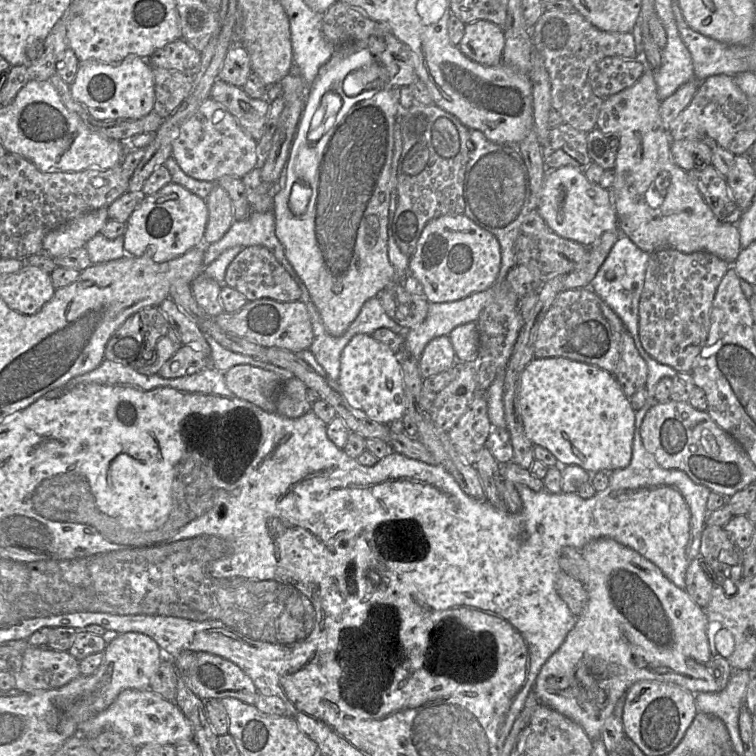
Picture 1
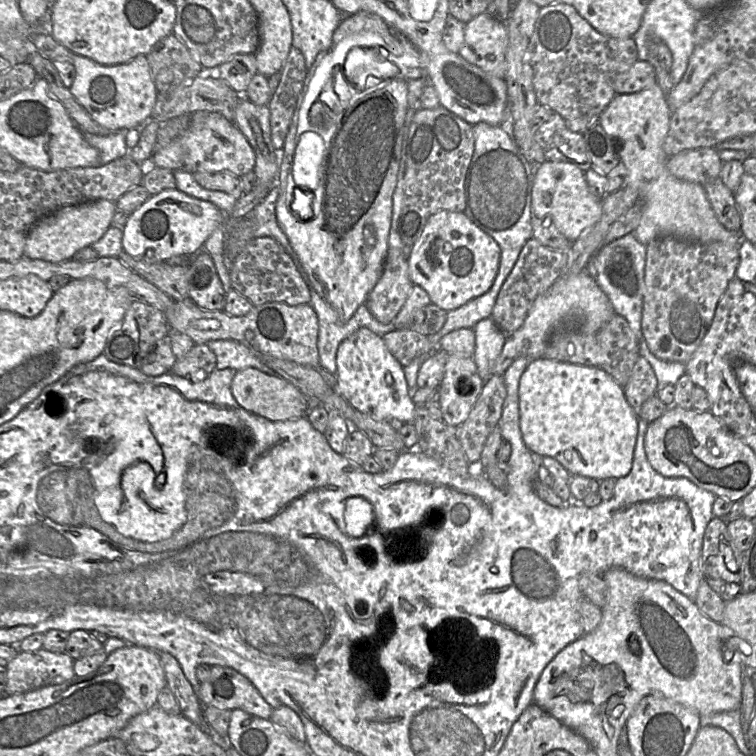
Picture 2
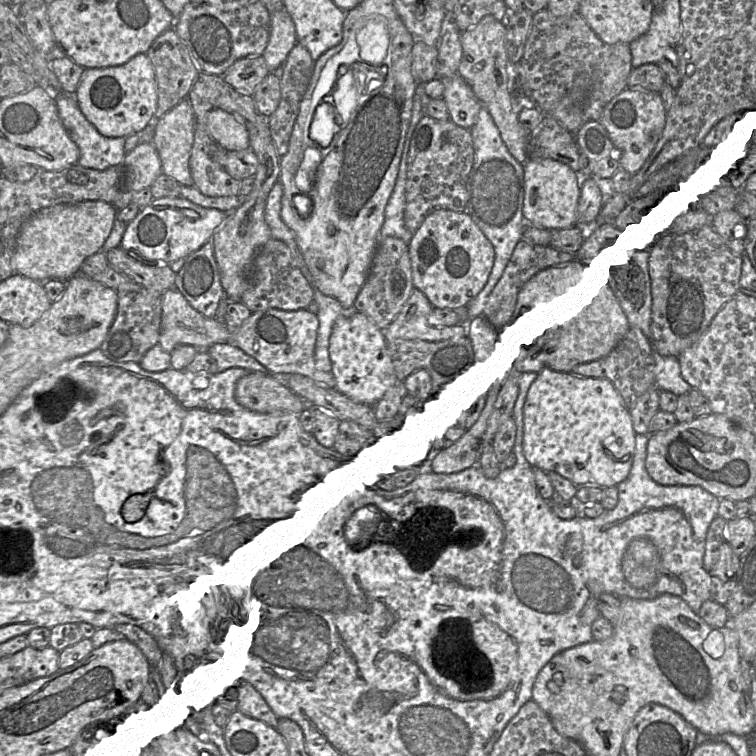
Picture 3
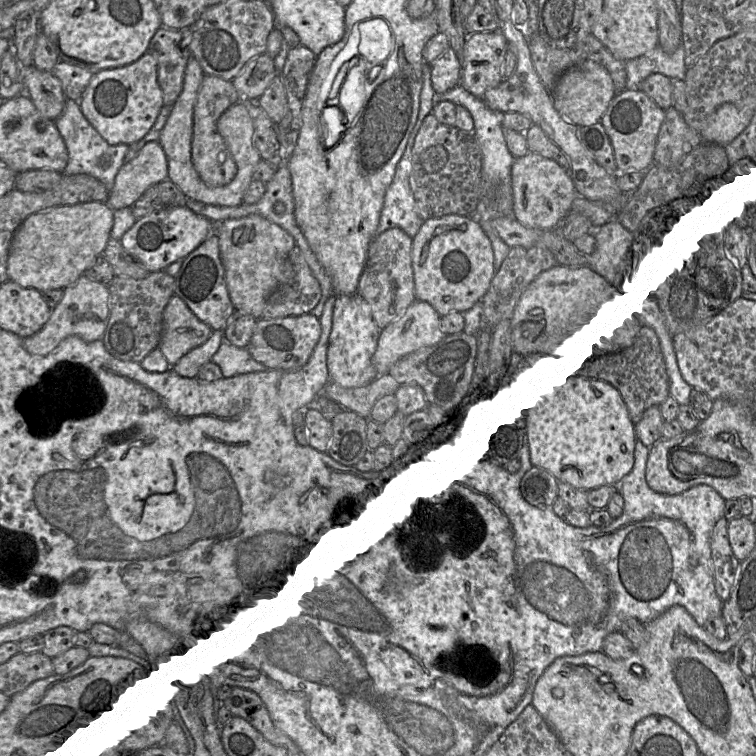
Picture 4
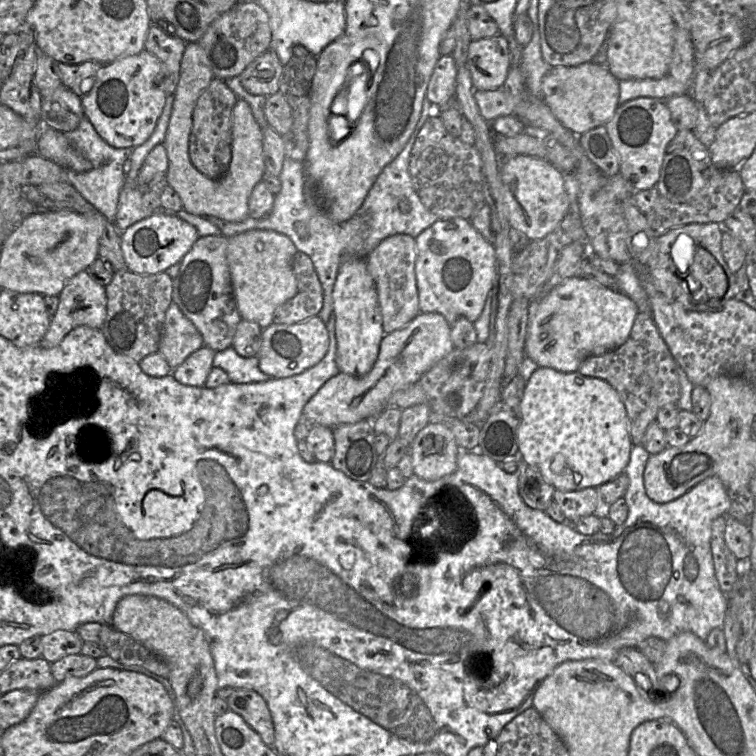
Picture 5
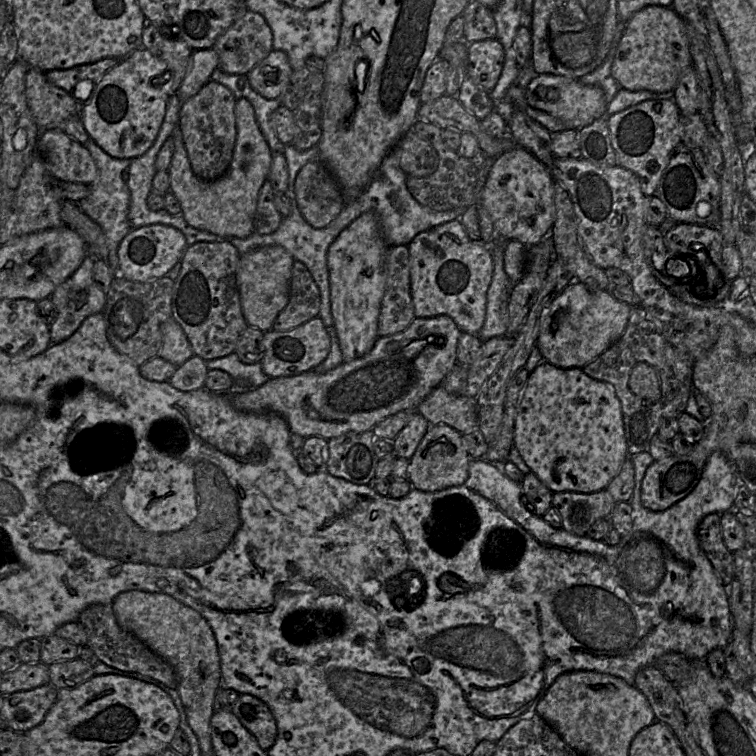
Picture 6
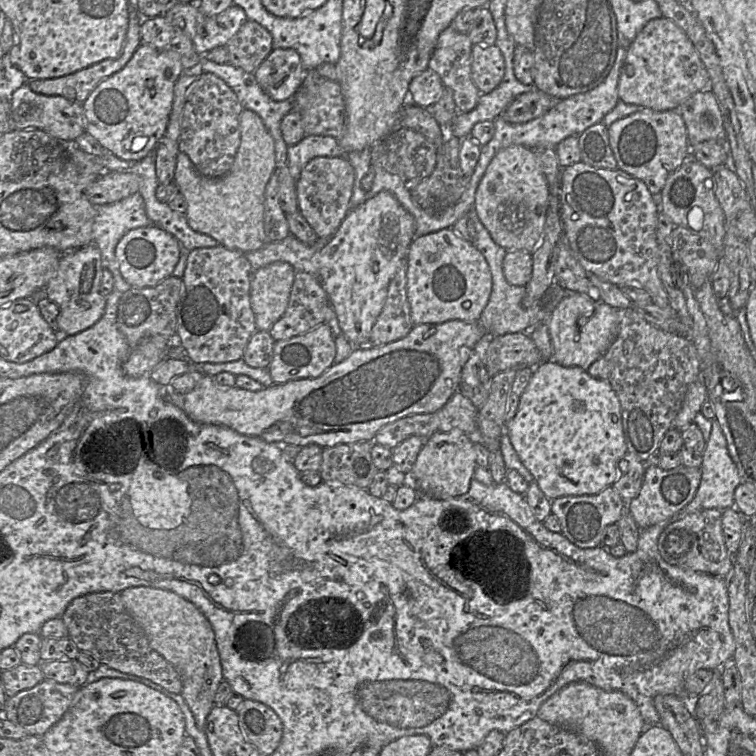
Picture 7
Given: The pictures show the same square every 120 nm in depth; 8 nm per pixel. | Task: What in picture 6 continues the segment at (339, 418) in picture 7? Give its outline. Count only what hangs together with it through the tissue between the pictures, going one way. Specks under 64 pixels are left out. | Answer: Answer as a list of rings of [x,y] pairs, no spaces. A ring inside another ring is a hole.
[[[440,315],[414,318],[402,332],[379,337],[364,357],[343,362],[325,373],[308,371],[295,376],[269,378],[258,387],[235,389],[226,393],[235,409],[255,414],[282,416],[293,434],[304,438],[319,436],[326,440],[348,432],[366,432],[383,419],[398,412],[417,412],[419,404],[438,387],[457,363],[457,343],[462,331],[452,318]]]

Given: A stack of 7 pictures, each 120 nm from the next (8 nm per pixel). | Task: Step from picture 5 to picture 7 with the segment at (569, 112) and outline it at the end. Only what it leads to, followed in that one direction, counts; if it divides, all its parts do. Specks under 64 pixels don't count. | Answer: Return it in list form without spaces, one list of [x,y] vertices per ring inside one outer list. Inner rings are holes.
[[[533,88],[531,91],[517,96],[505,109],[501,117],[509,123],[521,124],[544,115],[558,100]]]

